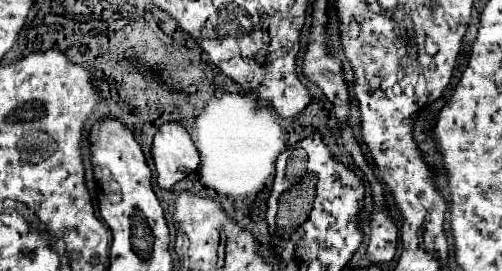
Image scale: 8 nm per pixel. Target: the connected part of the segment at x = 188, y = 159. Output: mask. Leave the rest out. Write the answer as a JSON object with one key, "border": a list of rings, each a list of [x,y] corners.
{"border":[[[165,122],[159,126],[151,156],[157,170],[157,184],[165,190],[199,166],[199,152],[189,132],[179,122]]]}

